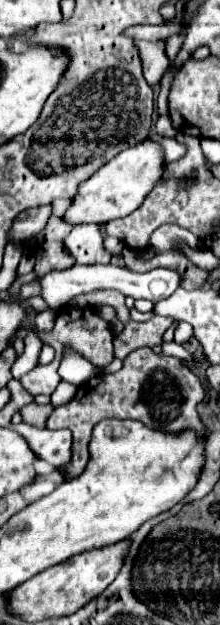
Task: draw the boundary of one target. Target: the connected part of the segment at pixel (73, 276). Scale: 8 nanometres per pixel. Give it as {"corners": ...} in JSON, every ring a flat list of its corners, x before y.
{"corners":[[96,264,96,266,70,266,66,270,56,270,56,272,48,272,44,278,38,280,40,288,42,288,42,298,48,304,50,310,56,310,58,306,68,304,74,296,78,294,88,294,94,290,104,290,104,288,112,288,112,290,120,290,124,296,132,296,132,298,144,298,150,302,158,302,168,298,178,286,180,286,180,276,176,276,176,272,172,270,164,270,164,268,156,268,144,274,136,274,130,272,126,268,118,268,114,264]]}

